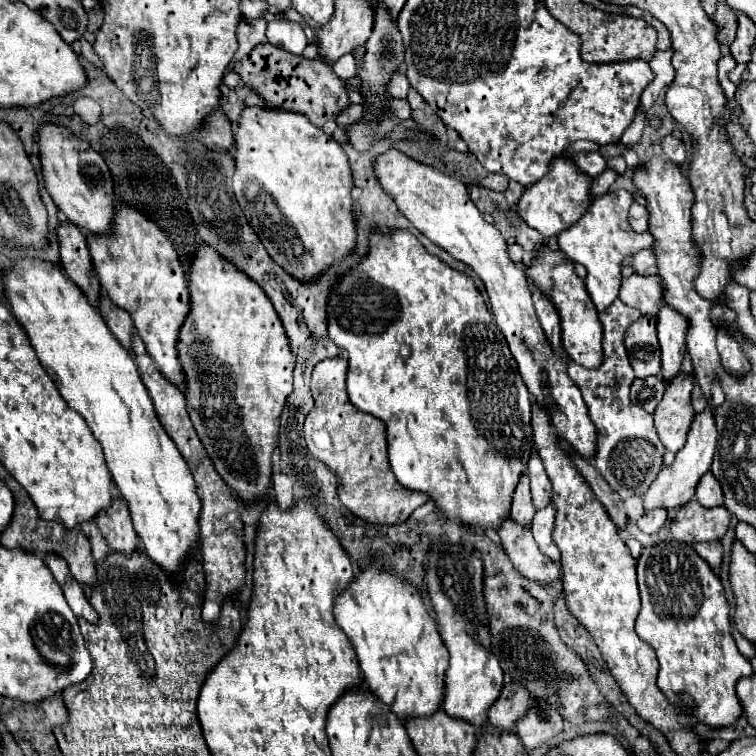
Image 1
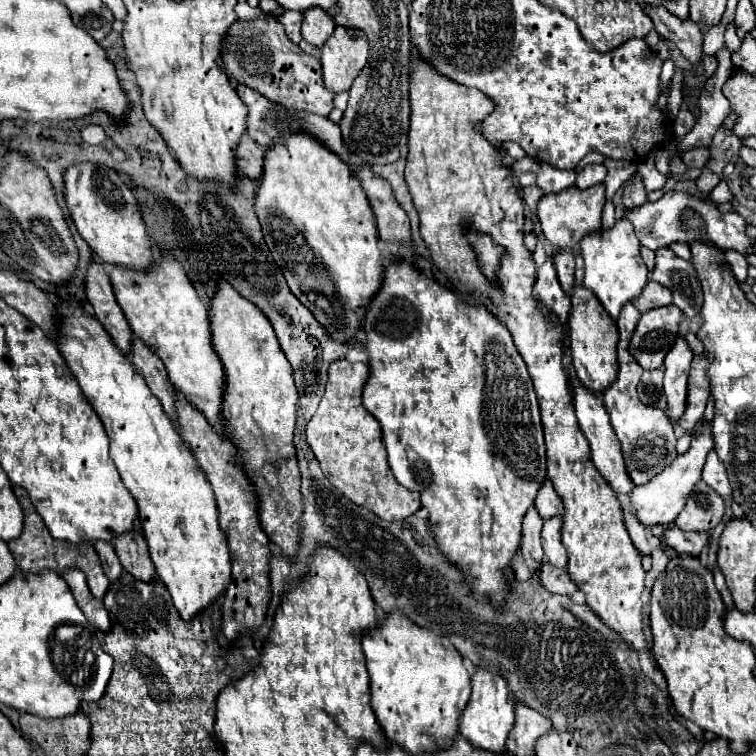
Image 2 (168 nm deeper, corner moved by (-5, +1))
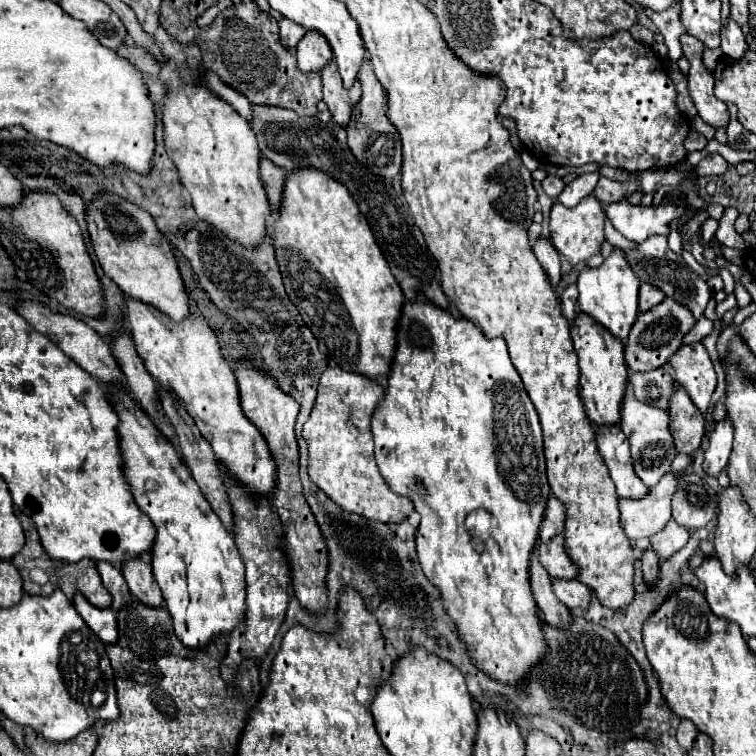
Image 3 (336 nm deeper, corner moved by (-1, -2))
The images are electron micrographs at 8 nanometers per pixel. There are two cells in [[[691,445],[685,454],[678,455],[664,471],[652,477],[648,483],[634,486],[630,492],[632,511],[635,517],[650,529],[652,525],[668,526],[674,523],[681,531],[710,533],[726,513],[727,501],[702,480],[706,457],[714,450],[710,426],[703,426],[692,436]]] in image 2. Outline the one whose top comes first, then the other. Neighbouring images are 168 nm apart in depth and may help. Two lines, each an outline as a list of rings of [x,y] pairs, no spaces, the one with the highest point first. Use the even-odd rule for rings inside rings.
[[[703,426],[698,430],[698,433],[692,436],[690,443],[689,450],[685,454],[678,455],[668,467],[665,467],[664,471],[652,477],[648,483],[634,486],[629,494],[635,517],[648,529],[652,525],[668,526],[674,523],[677,515],[685,508],[693,486],[702,480],[702,469],[705,466],[706,457],[711,450],[714,450],[710,426]]]
[[[700,480],[693,486],[685,508],[677,515],[674,525],[681,531],[710,533],[726,513],[727,501],[718,495],[705,481]]]

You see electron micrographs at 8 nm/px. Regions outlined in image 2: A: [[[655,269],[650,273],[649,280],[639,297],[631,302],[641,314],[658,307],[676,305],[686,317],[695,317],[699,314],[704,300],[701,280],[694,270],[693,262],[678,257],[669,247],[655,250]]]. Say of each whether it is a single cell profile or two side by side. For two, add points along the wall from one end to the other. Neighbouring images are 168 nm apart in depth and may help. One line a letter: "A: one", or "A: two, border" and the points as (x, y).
A: two, border (649, 279), (659, 282), (667, 288), (671, 293), (673, 303)

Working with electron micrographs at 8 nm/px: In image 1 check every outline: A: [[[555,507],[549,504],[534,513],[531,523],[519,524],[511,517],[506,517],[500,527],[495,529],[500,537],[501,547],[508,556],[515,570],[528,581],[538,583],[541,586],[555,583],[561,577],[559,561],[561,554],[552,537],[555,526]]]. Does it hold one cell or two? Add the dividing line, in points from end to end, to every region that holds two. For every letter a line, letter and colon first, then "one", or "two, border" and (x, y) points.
A: two, border (531, 523), (531, 534), (537, 546), (557, 564)

